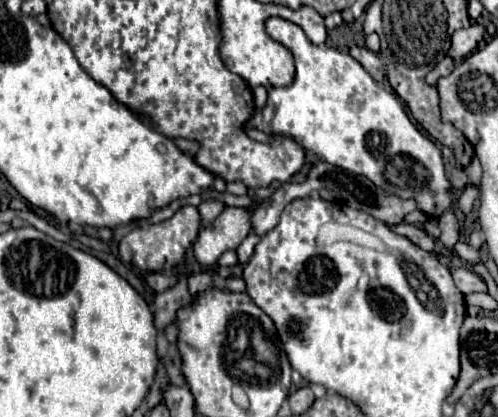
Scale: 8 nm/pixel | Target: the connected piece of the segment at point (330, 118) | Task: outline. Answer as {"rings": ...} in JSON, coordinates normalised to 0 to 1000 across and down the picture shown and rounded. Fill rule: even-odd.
{"rings":[[[540,43],[532,62],[548,96],[584,120],[596,177],[576,211],[536,216],[536,249],[508,269],[492,312],[516,307],[540,326],[580,321],[653,388],[737,422],[757,451],[789,470],[833,480],[861,523],[894,513],[906,499],[906,436],[890,408],[886,360],[825,297],[805,240],[769,216],[701,129],[620,101],[604,62],[572,43]],[[560,269],[568,269],[568,307],[580,302],[580,317],[552,317]]]}

